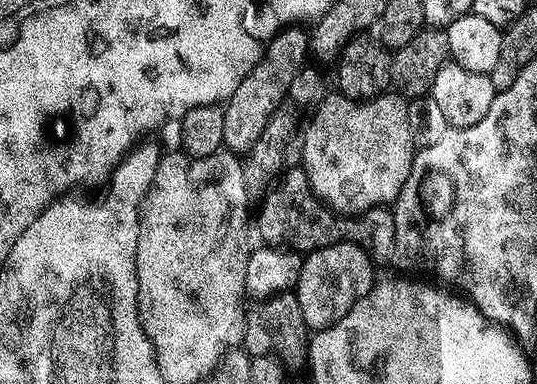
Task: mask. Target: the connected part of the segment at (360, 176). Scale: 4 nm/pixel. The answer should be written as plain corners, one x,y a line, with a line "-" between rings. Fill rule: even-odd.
340,93
332,94
318,105
299,143
300,166
307,177
310,191
330,212
342,217
356,217
373,207
393,204
403,189
403,181
407,181
407,173
411,173
415,154
411,133
407,129
405,96
382,93
371,99
354,101

